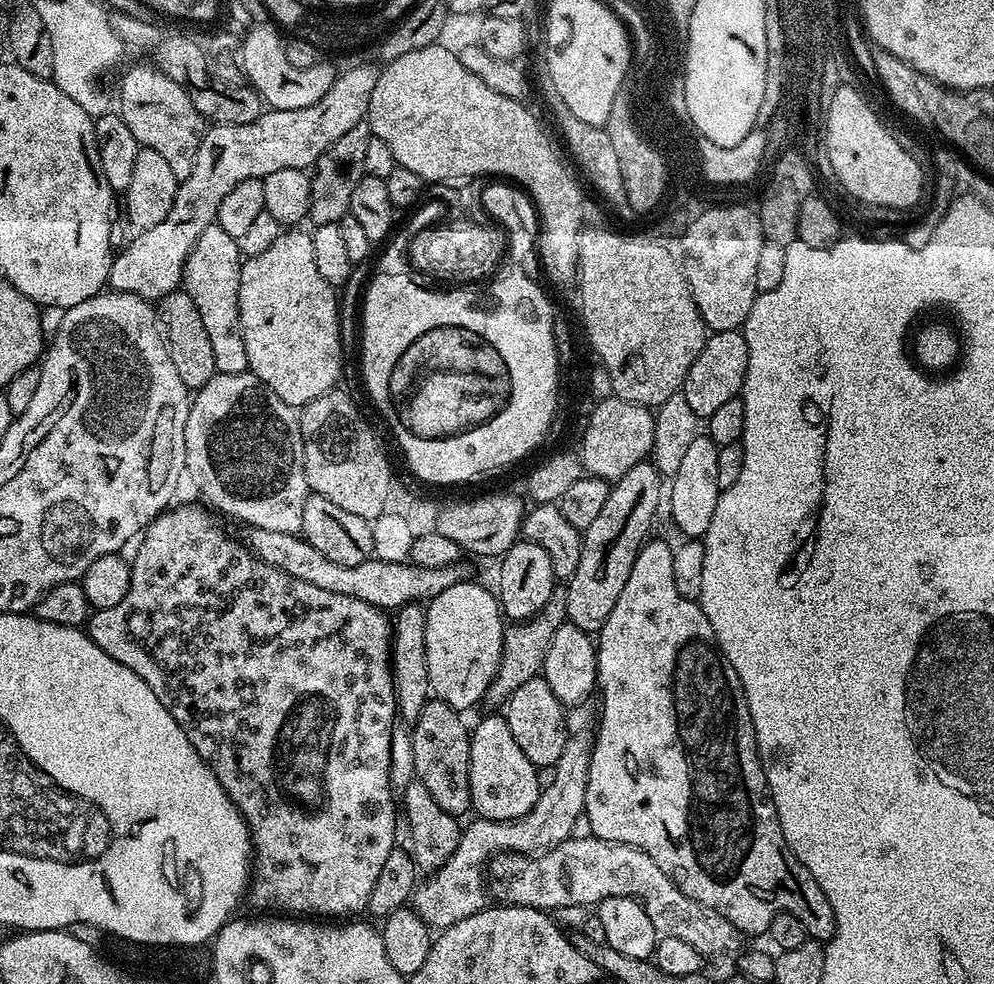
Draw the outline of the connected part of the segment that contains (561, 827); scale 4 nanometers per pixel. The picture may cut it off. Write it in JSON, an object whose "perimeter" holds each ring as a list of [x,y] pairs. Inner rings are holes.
{"perimeter":[[[573,731],[566,742],[566,750],[562,750],[562,758],[554,766],[551,773],[552,781],[543,785],[538,802],[528,813],[517,820],[505,820],[497,822],[494,820],[473,819],[473,824],[463,829],[458,842],[458,850],[435,874],[429,875],[428,880],[415,889],[415,893],[410,900],[411,907],[424,920],[425,924],[432,930],[443,930],[462,922],[462,918],[470,918],[470,914],[481,912],[486,907],[484,892],[486,896],[486,865],[492,857],[505,852],[515,852],[522,856],[539,856],[549,852],[552,848],[572,839],[574,822],[584,815],[584,803],[586,802],[586,782],[590,774],[590,762],[592,761],[592,745],[594,736],[589,732]]]}

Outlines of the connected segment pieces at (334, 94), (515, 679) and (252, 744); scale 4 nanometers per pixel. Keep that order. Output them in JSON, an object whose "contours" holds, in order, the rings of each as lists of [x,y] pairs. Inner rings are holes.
{"contours":[[[[356,64],[337,75],[334,86],[330,86],[314,106],[302,106],[302,110],[264,110],[257,120],[245,124],[213,123],[200,140],[190,178],[179,181],[170,214],[166,214],[158,226],[133,235],[128,247],[112,261],[107,287],[113,292],[141,296],[149,302],[158,302],[166,294],[177,291],[184,279],[186,258],[202,230],[216,223],[222,198],[226,198],[238,182],[258,180],[274,174],[274,170],[311,169],[316,159],[330,150],[342,134],[365,123],[377,75],[375,67]]],[[[558,584],[552,591],[550,602],[546,604],[538,615],[533,616],[527,622],[518,622],[509,625],[504,632],[503,640],[503,658],[500,660],[497,676],[488,688],[486,697],[487,703],[498,704],[505,703],[509,696],[518,689],[524,682],[541,673],[544,667],[546,650],[553,640],[554,634],[567,621],[568,611],[566,610],[566,601],[569,590],[567,585]]],[[[184,504],[181,508],[177,506],[169,507],[160,513],[142,533],[142,539],[135,545],[136,557],[131,557],[132,573],[130,574],[130,590],[126,590],[126,598],[122,598],[122,602],[118,602],[118,606],[113,608],[102,608],[93,611],[86,621],[86,631],[88,637],[94,641],[98,647],[106,654],[110,654],[110,658],[114,658],[114,662],[122,662],[122,666],[126,666],[130,670],[134,670],[134,674],[138,674],[138,678],[142,678],[142,682],[146,682],[146,686],[150,686],[150,690],[154,690],[154,694],[158,694],[158,698],[162,702],[162,706],[166,706],[166,710],[175,720],[180,723],[182,730],[186,734],[186,738],[190,738],[190,742],[194,746],[194,750],[198,750],[198,754],[210,766],[210,770],[214,770],[214,774],[218,778],[218,782],[226,790],[228,797],[234,802],[236,809],[240,811],[241,816],[248,824],[248,833],[252,835],[252,847],[254,849],[254,883],[250,888],[250,900],[257,904],[260,908],[281,908],[281,913],[295,914],[300,918],[356,918],[361,911],[367,909],[368,900],[371,898],[371,892],[375,888],[375,882],[378,876],[382,874],[382,866],[386,863],[393,849],[397,847],[396,842],[396,810],[398,814],[398,804],[392,801],[394,789],[392,787],[392,779],[390,778],[390,746],[392,745],[392,729],[398,720],[398,711],[396,706],[396,685],[392,683],[392,665],[390,663],[390,645],[392,638],[392,625],[389,617],[381,609],[370,606],[361,600],[351,600],[346,594],[330,594],[330,590],[322,590],[318,586],[310,586],[310,582],[302,582],[298,578],[294,578],[290,574],[286,574],[282,570],[278,570],[274,566],[270,566],[266,562],[262,562],[252,553],[247,543],[231,540],[222,529],[216,525],[217,517],[213,515],[207,507],[199,508],[196,504]],[[270,772],[304,772],[304,774],[318,774],[318,778],[314,782],[318,782],[318,794],[316,794],[316,802],[322,802],[324,812],[308,812],[306,816],[300,812],[288,812],[288,806],[284,808],[280,804],[280,800],[276,798],[274,786],[272,786],[272,774]]]]}

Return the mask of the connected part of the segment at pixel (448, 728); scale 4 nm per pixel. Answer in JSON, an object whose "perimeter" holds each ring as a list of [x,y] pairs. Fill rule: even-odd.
{"perimeter":[[[432,698],[411,731],[416,779],[426,786],[426,790],[430,790],[434,802],[438,802],[446,814],[457,818],[463,817],[463,812],[467,813],[472,806],[469,770],[471,733],[463,720],[461,713],[448,703]]]}

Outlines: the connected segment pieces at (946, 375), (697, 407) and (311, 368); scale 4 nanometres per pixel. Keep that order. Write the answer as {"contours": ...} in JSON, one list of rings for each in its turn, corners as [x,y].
{"contours":[[[[928,304],[928,308],[920,308],[920,312],[916,312],[916,316],[912,316],[912,320],[908,320],[904,327],[904,336],[900,340],[902,362],[907,362],[908,368],[912,368],[916,376],[924,376],[928,384],[952,384],[952,380],[964,372],[964,364],[968,364],[968,335],[970,330],[964,329],[964,320],[960,320],[956,311],[944,304]]],[[[722,331],[711,333],[694,365],[687,372],[682,395],[686,398],[697,419],[707,420],[723,404],[737,399],[743,391],[745,375],[748,372],[749,347],[743,331]]],[[[304,230],[281,231],[280,236],[262,254],[247,257],[240,265],[240,285],[238,286],[240,329],[246,342],[248,371],[254,373],[274,394],[278,394],[278,398],[282,398],[282,402],[292,405],[297,410],[309,404],[314,398],[333,391],[339,385],[336,383],[340,380],[340,327],[342,327],[337,289],[331,288],[326,282],[326,278],[322,278],[322,274],[318,274],[318,266],[314,263],[314,242],[312,237],[307,231],[300,231]]]]}

